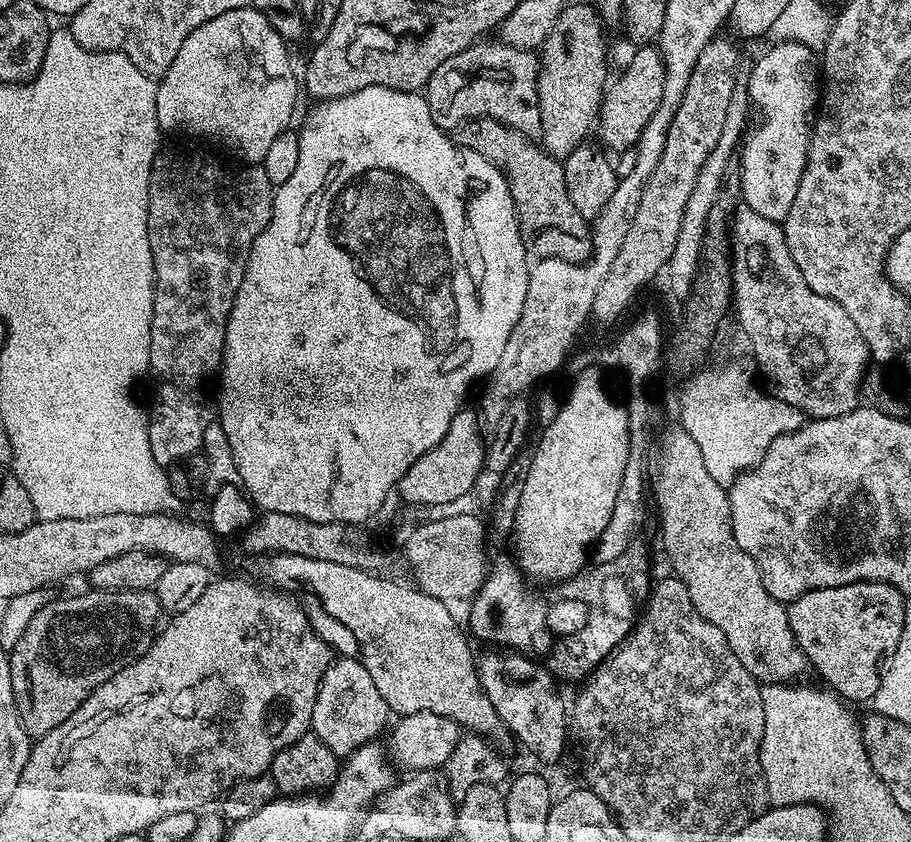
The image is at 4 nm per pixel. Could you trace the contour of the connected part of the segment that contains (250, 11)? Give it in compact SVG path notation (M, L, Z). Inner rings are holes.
M251 6L238 10L226 10L226 14L218 14L218 18L210 18L210 22L202 22L202 26L198 26L198 30L194 30L194 34L190 34L190 38L186 38L186 42L182 42L182 50L178 50L174 62L170 62L170 66L164 71L163 76L159 77L156 86L156 101L158 102L158 122L161 129L165 133L193 132L196 136L209 136L210 139L225 144L230 151L237 152L244 159L241 161L263 162L266 158L266 150L273 144L274 138L278 138L278 134L285 132L291 125L288 123L291 122L292 111L296 108L298 80L297 77L296 80L292 77L292 56L288 53L288 48L290 48L289 41L282 39L278 30L274 30L274 26L270 26L268 17Z

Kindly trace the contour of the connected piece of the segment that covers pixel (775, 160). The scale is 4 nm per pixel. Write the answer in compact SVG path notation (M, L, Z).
M776 42L771 46L773 48L753 68L752 78L748 82L748 96L756 103L757 110L764 117L752 133L749 131L743 137L744 154L738 175L742 200L747 208L754 210L754 214L762 214L762 218L782 222L790 214L790 206L794 206L798 186L808 165L808 147L812 141L814 113L822 96L822 72L818 67L817 53L813 49L798 42Z

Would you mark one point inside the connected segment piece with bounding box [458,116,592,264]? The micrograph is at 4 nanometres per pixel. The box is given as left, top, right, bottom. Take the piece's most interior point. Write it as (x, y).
(551, 228)

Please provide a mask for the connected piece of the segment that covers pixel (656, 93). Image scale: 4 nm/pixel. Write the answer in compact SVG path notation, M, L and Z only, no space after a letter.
M640 46L635 51L636 53L628 60L628 69L616 81L613 79L607 85L604 101L600 104L598 132L600 128L601 142L599 143L609 153L613 152L612 154L622 153L627 148L635 148L642 130L646 128L646 122L662 103L662 90L666 86L666 70L664 59L660 57L659 47Z

